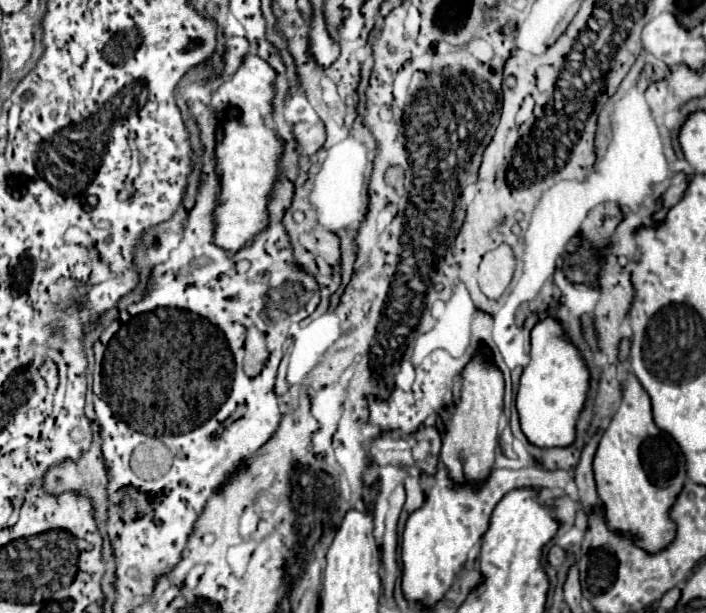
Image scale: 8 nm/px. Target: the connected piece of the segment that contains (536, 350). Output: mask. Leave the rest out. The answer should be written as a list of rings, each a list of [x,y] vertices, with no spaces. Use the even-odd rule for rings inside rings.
[[[547,312],[533,328],[531,334],[531,362],[523,368],[519,392],[517,392],[517,412],[521,430],[527,440],[537,448],[567,448],[577,438],[577,420],[587,402],[587,392],[591,386],[591,372],[569,340],[561,320]]]

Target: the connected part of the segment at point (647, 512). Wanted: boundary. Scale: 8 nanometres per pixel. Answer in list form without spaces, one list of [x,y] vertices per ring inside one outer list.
[[[629,374],[625,380],[625,390],[623,390],[623,400],[619,408],[615,410],[609,428],[605,430],[597,454],[593,460],[593,474],[597,482],[597,494],[603,506],[603,516],[611,532],[629,536],[637,548],[657,554],[665,550],[673,540],[675,540],[675,530],[677,524],[671,518],[673,504],[677,502],[677,496],[683,492],[683,486],[687,482],[687,470],[685,470],[685,458],[679,448],[679,444],[657,424],[653,422],[653,412],[651,412],[651,402],[647,392],[641,388],[639,380]]]

